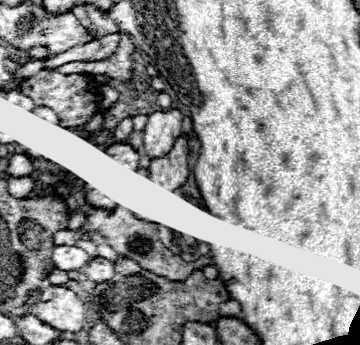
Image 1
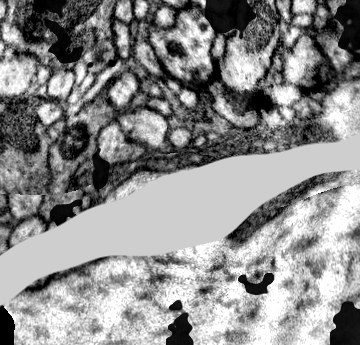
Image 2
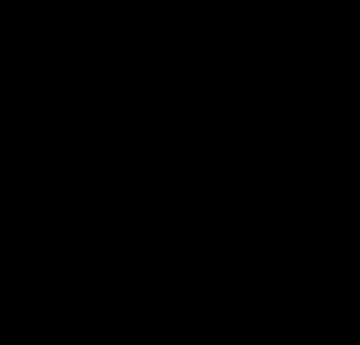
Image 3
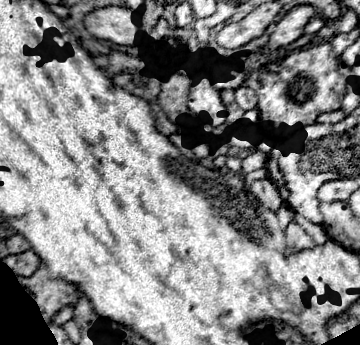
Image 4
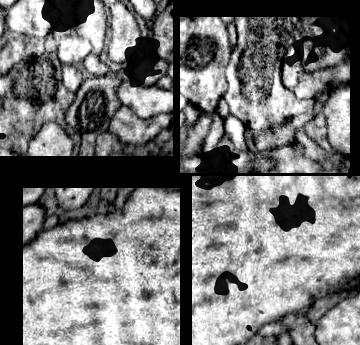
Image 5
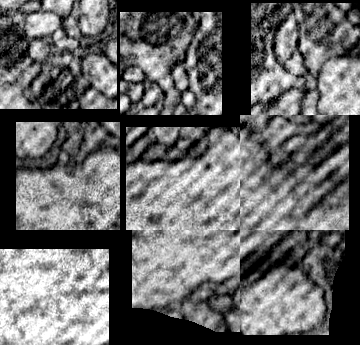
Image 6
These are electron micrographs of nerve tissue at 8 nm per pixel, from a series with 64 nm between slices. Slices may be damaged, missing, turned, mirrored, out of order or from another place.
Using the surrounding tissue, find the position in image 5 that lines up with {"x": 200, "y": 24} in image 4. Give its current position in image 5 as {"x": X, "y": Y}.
{"x": 89, "y": 66}

